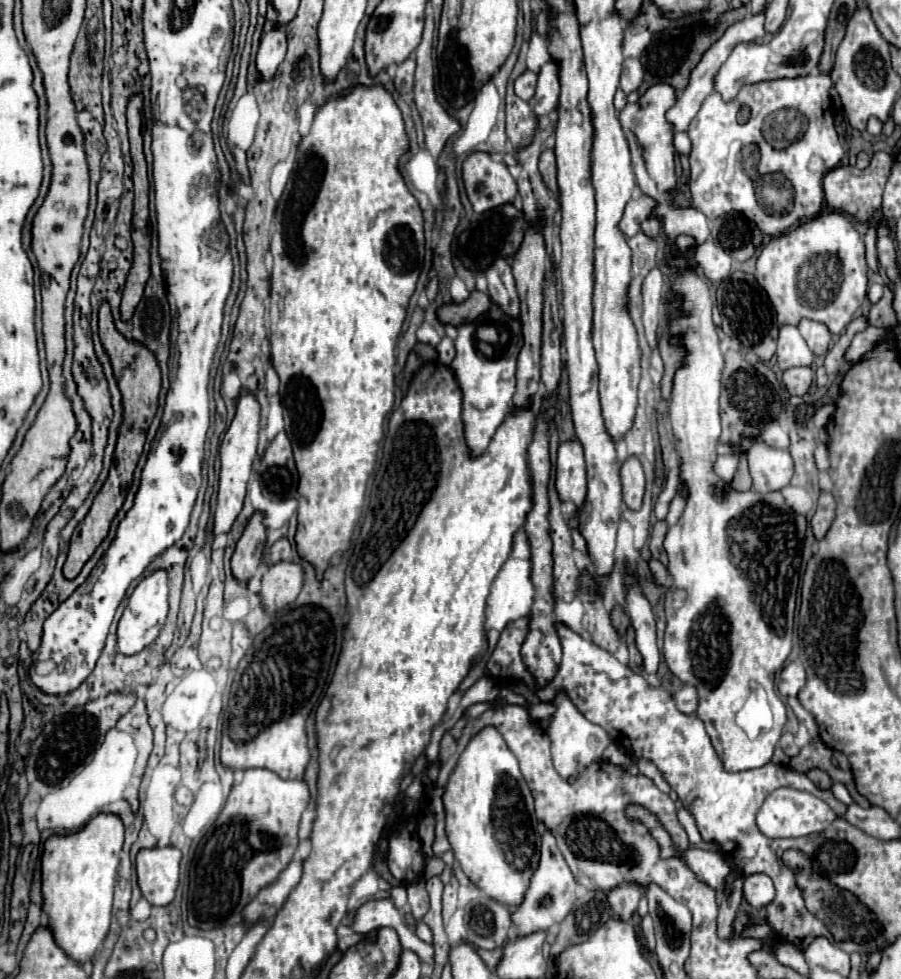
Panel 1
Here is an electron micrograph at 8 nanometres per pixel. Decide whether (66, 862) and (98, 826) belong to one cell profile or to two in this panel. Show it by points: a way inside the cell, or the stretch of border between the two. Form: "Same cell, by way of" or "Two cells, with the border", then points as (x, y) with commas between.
Same cell, by way of (87, 847)

